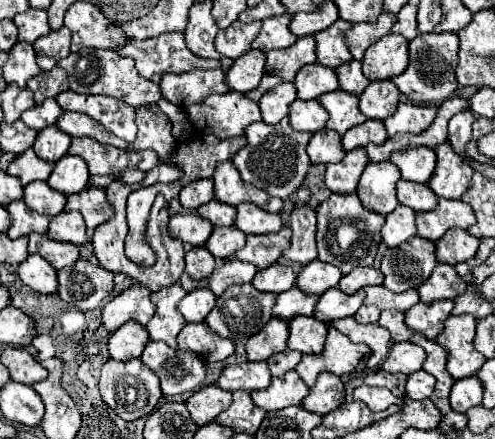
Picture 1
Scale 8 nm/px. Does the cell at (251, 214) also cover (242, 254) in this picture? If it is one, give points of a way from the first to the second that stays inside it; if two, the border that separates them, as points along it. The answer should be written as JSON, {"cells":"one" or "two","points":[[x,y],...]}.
{"cells":"two","points":[[246,235],[264,235],[267,233],[276,233],[277,231],[280,231],[282,225],[282,217],[279,216],[279,212]]}

